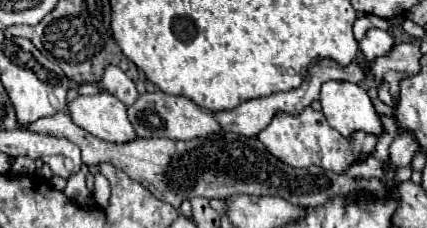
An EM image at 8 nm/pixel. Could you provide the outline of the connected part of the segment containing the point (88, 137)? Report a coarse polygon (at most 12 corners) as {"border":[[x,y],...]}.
{"border":[[67,112],[25,128],[69,138],[179,208],[195,196],[279,196],[315,208],[379,178],[291,168],[257,138],[115,144]]}

